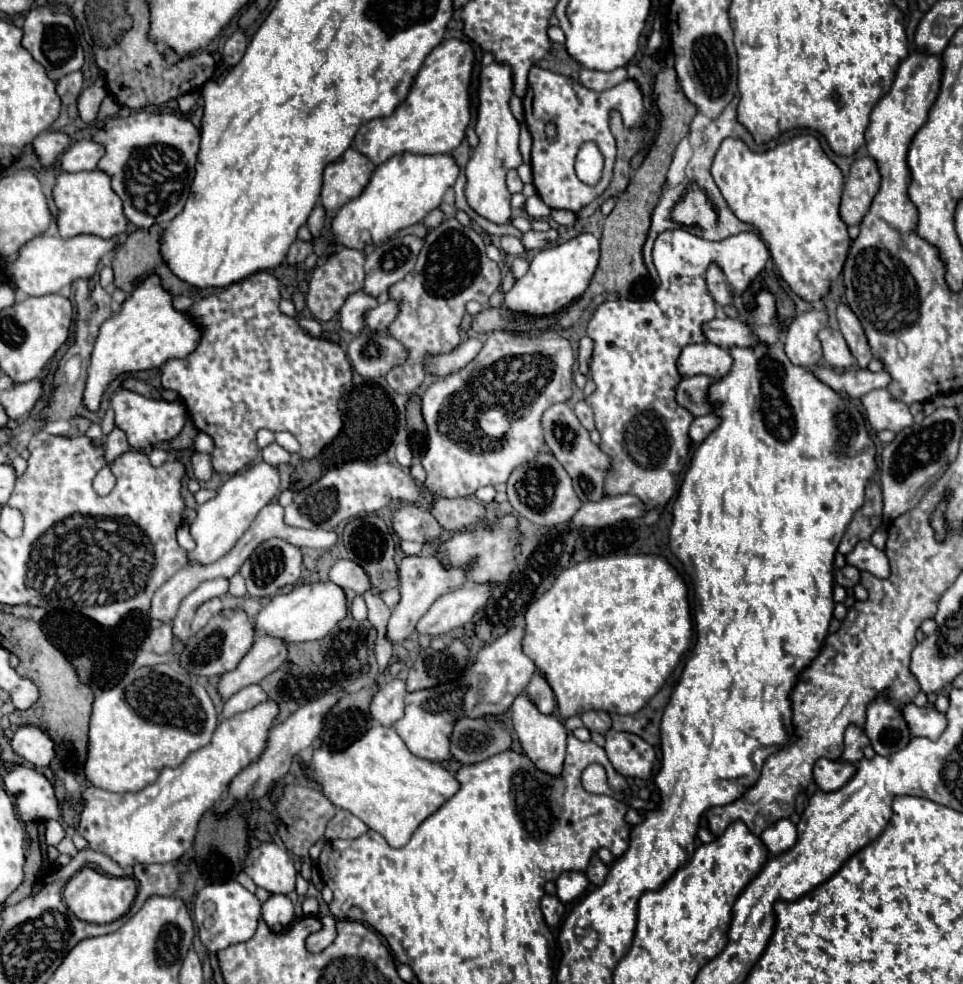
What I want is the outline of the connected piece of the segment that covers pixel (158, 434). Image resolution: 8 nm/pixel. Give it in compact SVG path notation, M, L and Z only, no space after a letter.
M120 389L112 395L110 407L116 413L116 425L126 431L128 443L136 449L144 449L148 445L158 445L164 441L172 441L180 435L184 421L186 421L186 409L180 401L162 401L162 399L148 399L144 395L138 395L128 389Z

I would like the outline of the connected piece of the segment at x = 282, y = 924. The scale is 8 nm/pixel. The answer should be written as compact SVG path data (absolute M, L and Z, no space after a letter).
M270 895L270 899L262 905L262 919L266 925L280 933L294 921L294 905L286 895Z

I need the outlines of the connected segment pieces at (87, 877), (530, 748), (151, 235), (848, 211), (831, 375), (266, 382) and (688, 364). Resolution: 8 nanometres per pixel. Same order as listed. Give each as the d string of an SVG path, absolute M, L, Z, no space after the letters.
M86 865L82 867L64 887L64 903L68 909L82 921L88 923L112 923L114 919L128 913L134 897L136 897L136 881L132 877L110 877L100 873L98 869Z
M524 693L518 695L512 705L512 723L514 723L514 729L518 733L518 739L520 739L520 745L526 753L526 757L530 757L534 761L534 765L538 765L538 769L542 769L544 773L558 777L558 773L562 773L564 755L566 755L566 727L564 727L564 723L560 719L556 719L554 715L538 713L534 703Z
M152 225L150 229L136 229L134 233L128 235L126 243L120 245L116 249L116 255L112 259L112 269L114 269L114 283L116 287L120 287L124 293L132 293L134 287L150 273L158 273L162 277L162 283L166 289L170 289L174 295L188 295L192 291L192 287L178 279L170 267L166 265L166 261L162 259L162 253L160 253L160 239L162 239L162 227L160 225Z
M864 155L852 163L840 205L840 217L846 225L858 225L862 221L880 189L880 181L882 177L878 163L870 155Z
M814 367L812 373L836 393L844 393L848 397L862 397L872 389L886 387L890 383L890 375L886 371L870 373L868 369L848 369L836 371L830 367Z
M266 271L232 283L218 295L200 299L190 315L202 323L202 341L186 359L170 359L162 365L162 387L176 391L192 423L214 439L212 469L216 473L234 475L248 467L256 455L256 433L260 429L288 431L300 443L300 455L312 459L318 455L342 429L338 399L340 389L352 381L352 365L346 351L328 339L310 337L304 333L294 317L280 311L280 283Z
M698 343L684 347L680 359L678 359L678 371L680 375L710 375L710 377L724 377L730 373L734 359L730 353L718 345L712 343Z

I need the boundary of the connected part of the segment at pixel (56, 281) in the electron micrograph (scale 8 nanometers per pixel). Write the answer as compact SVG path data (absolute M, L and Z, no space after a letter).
M38 235L30 239L22 249L18 251L16 261L2 261L4 273L10 277L10 281L26 295L42 297L50 293L58 293L62 287L72 285L76 279L90 279L96 273L98 261L114 249L114 241L100 239L96 235L76 235L72 239L52 237L52 235Z

